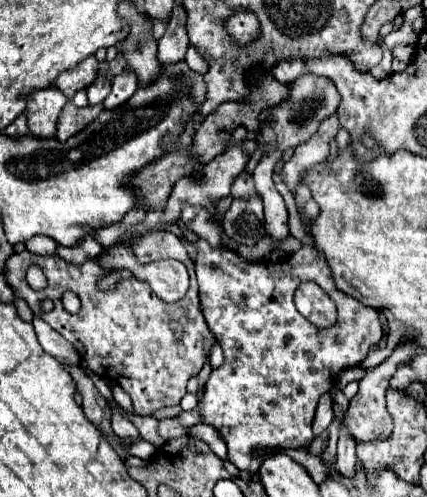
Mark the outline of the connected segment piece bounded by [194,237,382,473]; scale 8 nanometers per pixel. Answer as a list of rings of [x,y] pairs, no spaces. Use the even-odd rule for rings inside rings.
[[[200,237],[194,241],[194,245],[196,245],[196,263],[194,263],[194,265],[196,265],[198,285],[200,285],[200,303],[202,303],[202,309],[204,309],[204,319],[206,319],[206,323],[208,323],[210,331],[216,335],[216,339],[218,339],[222,351],[224,351],[224,363],[222,363],[218,369],[214,369],[214,371],[210,373],[210,379],[206,381],[204,393],[202,393],[200,401],[198,401],[198,413],[200,413],[202,423],[212,425],[212,427],[222,435],[222,439],[226,441],[228,459],[230,459],[240,471],[256,473],[258,467],[260,467],[260,463],[262,463],[262,459],[252,459],[252,449],[256,449],[256,447],[266,447],[266,449],[272,449],[272,447],[280,447],[280,449],[308,449],[308,447],[310,447],[310,443],[312,443],[312,439],[314,439],[314,433],[312,433],[312,419],[314,419],[314,411],[316,411],[316,405],[318,405],[320,395],[330,391],[330,387],[336,383],[336,377],[338,377],[340,371],[352,367],[354,363],[360,363],[360,361],[368,355],[368,351],[380,343],[382,327],[380,327],[378,311],[376,311],[374,307],[368,307],[368,305],[360,303],[358,299],[350,297],[350,295],[338,291],[338,287],[336,287],[336,283],[334,283],[334,277],[332,277],[332,271],[330,271],[328,263],[326,263],[326,257],[324,257],[314,245],[302,245],[302,249],[298,249],[296,253],[292,253],[292,255],[280,259],[278,263],[272,263],[272,261],[268,261],[268,259],[266,259],[266,261],[248,263],[248,261],[240,259],[240,257],[238,257],[234,251],[230,251],[230,249],[224,249],[224,247],[210,247],[208,241],[204,241],[204,239],[200,239]],[[302,281],[314,281],[314,283],[318,283],[318,285],[332,297],[332,301],[336,303],[338,321],[336,321],[336,325],[334,325],[332,329],[318,329],[318,327],[314,327],[308,319],[304,319],[304,317],[296,311],[296,307],[294,307],[294,291],[296,291],[296,287],[298,287]]]

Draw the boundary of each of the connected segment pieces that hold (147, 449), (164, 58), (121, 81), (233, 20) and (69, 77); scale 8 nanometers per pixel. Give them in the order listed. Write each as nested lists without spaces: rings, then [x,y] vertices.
[[[138,439],[130,445],[130,455],[136,455],[140,459],[150,459],[156,453],[156,447],[144,439]]]
[[[174,3],[174,11],[168,23],[164,37],[158,41],[158,57],[160,63],[166,67],[168,63],[182,61],[186,55],[190,41],[186,35],[186,11],[182,5]]]
[[[130,69],[116,75],[112,79],[112,93],[104,101],[104,109],[112,111],[114,107],[126,103],[126,99],[130,99],[130,95],[134,95],[136,89],[138,89],[138,83],[136,83],[136,77],[134,77],[134,73]]]
[[[238,9],[234,15],[224,19],[224,27],[226,27],[228,35],[234,39],[234,43],[240,47],[254,43],[260,35],[258,17],[254,17],[254,13],[250,9]]]
[[[94,55],[86,57],[82,63],[78,63],[78,67],[72,67],[70,71],[64,71],[58,79],[56,79],[56,87],[68,97],[72,99],[74,93],[78,89],[88,87],[98,73],[98,59]]]

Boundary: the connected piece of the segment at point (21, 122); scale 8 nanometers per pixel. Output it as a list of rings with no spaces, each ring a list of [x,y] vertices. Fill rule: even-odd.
[[[20,115],[16,121],[12,121],[12,123],[4,129],[4,133],[6,133],[8,137],[24,137],[24,135],[28,133],[26,117],[24,117],[24,115]]]

